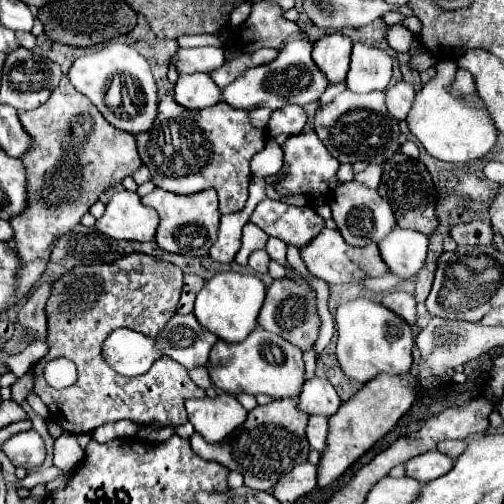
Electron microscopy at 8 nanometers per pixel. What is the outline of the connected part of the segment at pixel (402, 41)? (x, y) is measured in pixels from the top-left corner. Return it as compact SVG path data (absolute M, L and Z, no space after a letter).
M392 26L388 32L388 44L396 52L410 52L412 48L412 32L406 30L404 26Z

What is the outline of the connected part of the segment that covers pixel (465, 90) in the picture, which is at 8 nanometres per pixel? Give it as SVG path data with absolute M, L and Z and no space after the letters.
M458 68L456 80L454 80L454 90L456 90L458 94L472 94L472 92L476 92L472 74L470 74L470 72L464 72L462 68Z

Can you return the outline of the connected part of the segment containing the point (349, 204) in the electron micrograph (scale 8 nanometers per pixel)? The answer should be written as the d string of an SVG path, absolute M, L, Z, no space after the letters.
M356 180L344 182L334 190L334 198L330 200L330 210L338 226L338 232L350 246L366 246L370 242L378 244L382 238L390 234L392 226L396 226L396 218L392 214L390 204L376 190Z

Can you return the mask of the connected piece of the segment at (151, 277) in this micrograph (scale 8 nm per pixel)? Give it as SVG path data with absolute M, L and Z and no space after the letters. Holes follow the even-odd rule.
M130 254L116 260L116 264L76 266L56 280L46 304L50 350L34 366L34 392L48 406L50 420L70 434L88 434L106 422L118 420L130 420L138 426L184 426L188 422L184 410L186 398L204 398L206 394L190 380L182 364L170 356L160 356L146 374L122 376L102 356L102 344L116 328L158 336L164 324L176 314L180 292L182 270L146 254ZM68 304L76 304L70 318ZM56 358L68 358L78 366L78 380L66 390L56 390L44 380L44 366Z

